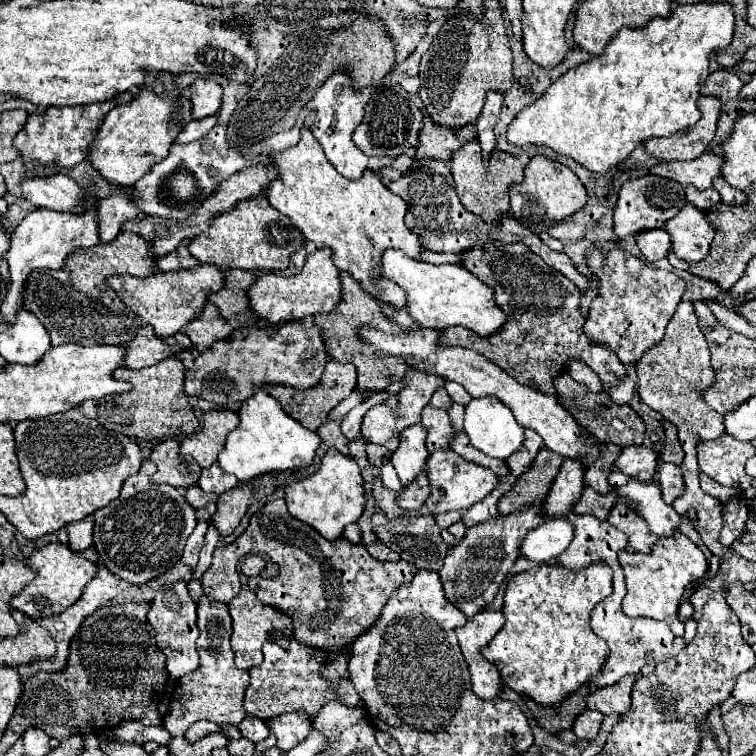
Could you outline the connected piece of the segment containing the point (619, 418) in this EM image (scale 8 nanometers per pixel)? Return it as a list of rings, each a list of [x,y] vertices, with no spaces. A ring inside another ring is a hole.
[[[559,374],[553,380],[553,386],[559,392],[559,394],[555,394],[557,400],[571,412],[571,416],[575,416],[575,422],[581,428],[589,430],[599,442],[603,442],[603,444],[613,442],[619,448],[625,448],[625,446],[631,446],[631,444],[643,444],[646,426],[639,414],[628,404],[613,404],[613,400],[607,396],[607,392],[597,392],[597,394],[589,392],[585,384],[573,382],[571,376],[567,376],[567,374]]]

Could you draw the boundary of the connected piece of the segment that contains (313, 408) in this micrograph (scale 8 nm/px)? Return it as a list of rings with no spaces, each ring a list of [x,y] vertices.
[[[329,360],[327,362],[327,368],[321,376],[321,382],[307,388],[307,390],[299,390],[299,388],[289,388],[289,386],[283,386],[283,384],[267,384],[265,390],[277,398],[283,406],[283,410],[295,418],[297,422],[301,422],[305,428],[307,428],[307,416],[313,416],[313,418],[323,418],[329,414],[331,408],[335,408],[343,398],[347,398],[351,394],[351,390],[357,386],[357,370],[353,364],[341,364],[337,360]]]

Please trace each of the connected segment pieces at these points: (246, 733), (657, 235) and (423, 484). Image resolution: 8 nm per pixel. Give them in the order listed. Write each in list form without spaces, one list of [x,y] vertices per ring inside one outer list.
[[[249,714],[241,720],[241,724],[237,728],[241,730],[243,738],[247,738],[251,742],[261,742],[261,740],[265,740],[269,736],[267,722],[265,720],[259,720],[255,716],[249,716]]]
[[[651,228],[649,232],[639,232],[635,238],[641,254],[649,262],[657,262],[665,258],[671,248],[671,240],[663,228]]]
[[[423,470],[423,472],[419,472],[419,476],[417,476],[409,486],[405,486],[405,488],[397,494],[395,502],[397,502],[397,506],[401,506],[403,510],[417,510],[417,508],[421,508],[423,502],[427,500],[427,492],[429,492],[429,480],[427,480],[427,474],[425,474],[425,470]]]

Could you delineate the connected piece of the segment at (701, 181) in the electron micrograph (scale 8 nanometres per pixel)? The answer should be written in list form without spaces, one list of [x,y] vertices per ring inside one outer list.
[[[703,152],[699,158],[691,162],[659,162],[649,172],[677,180],[683,186],[693,184],[699,190],[707,190],[711,186],[711,180],[721,176],[721,164],[723,158],[719,154]]]

